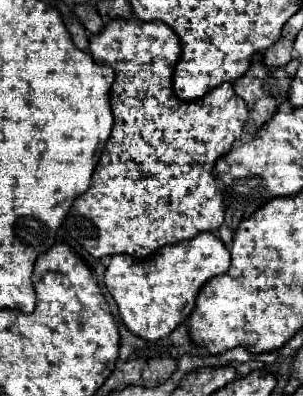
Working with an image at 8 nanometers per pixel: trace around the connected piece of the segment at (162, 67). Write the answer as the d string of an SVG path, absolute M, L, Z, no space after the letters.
M137 18L131 20L111 20L99 34L93 34L89 38L89 52L93 56L93 60L99 65L111 66L115 70L115 82L111 86L111 108L113 108L113 116L115 116L115 124L111 130L111 136L101 152L101 158L95 166L93 178L91 178L91 186L87 188L85 194L81 194L79 198L75 198L71 210L65 216L65 228L67 232L93 256L93 258L101 258L101 256L113 256L113 254L129 254L135 258L147 258L151 256L157 248L167 246L167 244L175 244L175 242L183 242L183 240L191 240L195 238L199 232L213 232L223 224L225 212L223 212L223 194L219 190L217 178L213 176L213 166L215 160L219 156L223 156L225 152L229 152L233 148L233 144L241 138L243 134L243 124L247 120L247 104L235 94L233 86L221 84L219 88L213 88L211 92L207 92L207 96L199 98L199 100L179 100L173 92L173 72L175 66L181 56L181 42L179 36L175 36L175 32L165 24L165 22L141 22Z

